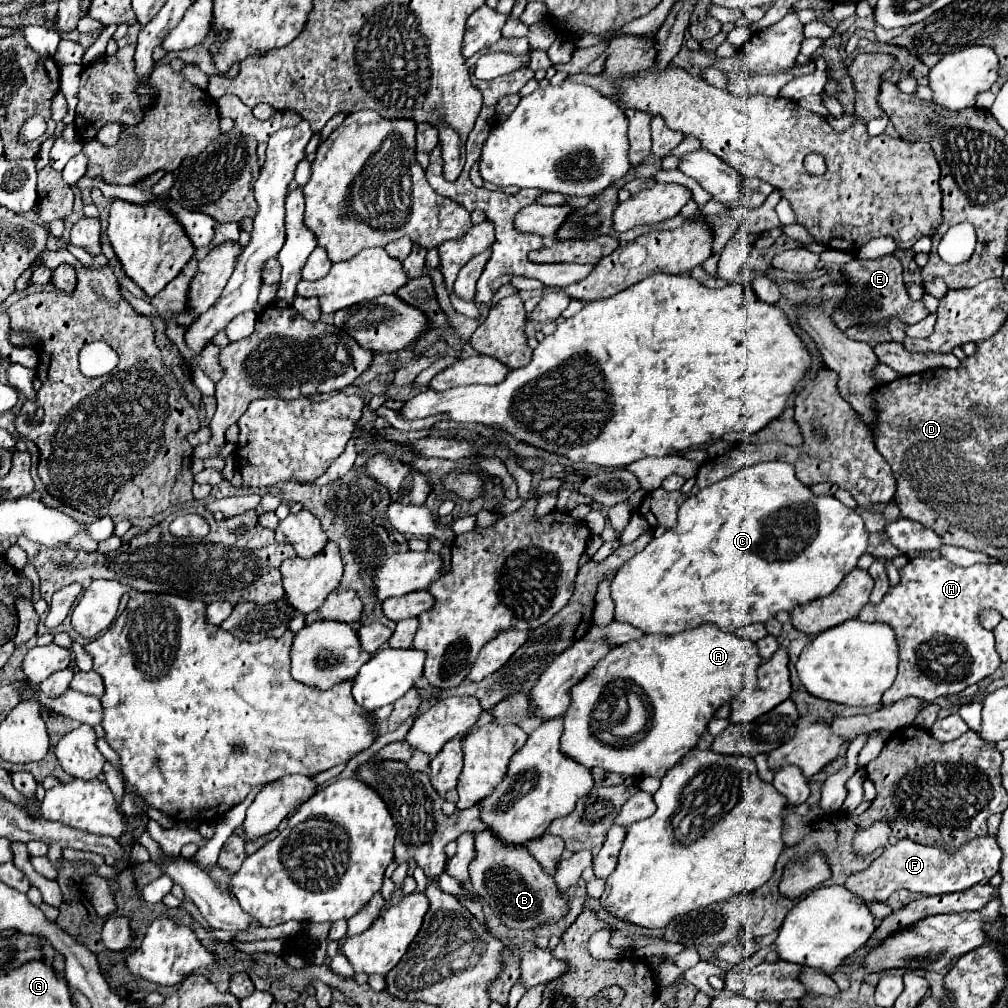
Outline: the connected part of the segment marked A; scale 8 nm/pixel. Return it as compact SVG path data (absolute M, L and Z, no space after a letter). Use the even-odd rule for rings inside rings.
M702 623L694 629L686 629L676 635L644 635L636 641L628 641L624 645L616 645L602 661L588 679L580 681L576 687L572 687L572 703L568 711L564 713L564 735L562 735L562 751L564 755L570 755L574 761L586 765L586 767L602 767L612 773L630 775L634 779L642 777L664 777L668 769L672 769L688 751L692 751L698 743L698 739L708 731L708 723L714 719L716 711L732 703L736 695L744 687L756 685L756 671L764 661L758 655L756 643L750 643L736 633L722 631L714 623ZM642 689L644 699L650 709L650 721L648 729L640 735L634 735L630 739L612 737L608 725L610 713L614 711L618 703L618 695L626 695L622 691L634 691Z

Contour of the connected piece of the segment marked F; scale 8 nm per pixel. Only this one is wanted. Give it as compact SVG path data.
M996 835L972 839L954 853L946 853L936 847L916 843L912 839L900 839L896 845L888 845L884 853L878 859L874 859L868 869L850 876L844 887L864 901L885 902L896 889L902 887L918 895L944 895L964 891L980 883L982 879L988 881L992 875L999 872L1000 859L1001 852Z

